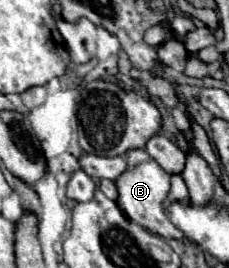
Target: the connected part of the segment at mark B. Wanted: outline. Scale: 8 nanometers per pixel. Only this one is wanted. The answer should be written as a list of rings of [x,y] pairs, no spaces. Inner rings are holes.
[[[130,149],[126,157],[126,171],[116,179],[116,189],[118,189],[118,207],[138,225],[148,229],[150,233],[162,235],[162,237],[172,237],[172,239],[182,239],[184,235],[170,223],[166,211],[164,211],[164,201],[170,189],[170,175],[144,151],[144,149]]]

